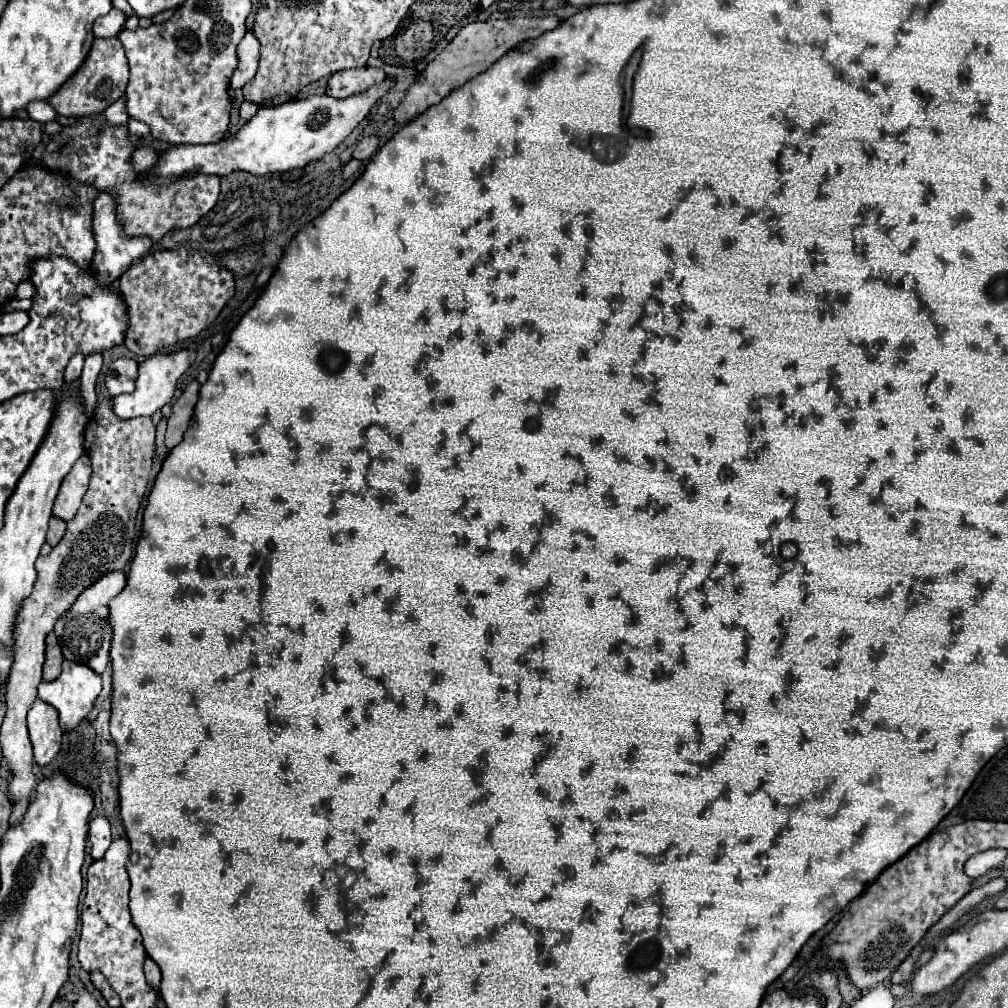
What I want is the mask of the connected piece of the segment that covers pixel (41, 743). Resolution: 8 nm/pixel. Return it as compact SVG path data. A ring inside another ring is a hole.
M36 699L28 711L26 721L34 749L34 761L38 765L48 765L58 755L62 743L58 711L50 703Z

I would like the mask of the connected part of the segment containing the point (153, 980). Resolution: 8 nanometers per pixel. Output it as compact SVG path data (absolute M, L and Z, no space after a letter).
M150 957L144 961L144 975L146 975L146 981L148 981L154 989L160 987L160 969L158 969L158 965L156 965Z

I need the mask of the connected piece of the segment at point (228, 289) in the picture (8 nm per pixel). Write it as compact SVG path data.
M156 251L130 265L120 277L120 291L128 307L130 325L124 345L134 355L154 355L174 343L196 337L234 297L234 275L218 269L206 251Z

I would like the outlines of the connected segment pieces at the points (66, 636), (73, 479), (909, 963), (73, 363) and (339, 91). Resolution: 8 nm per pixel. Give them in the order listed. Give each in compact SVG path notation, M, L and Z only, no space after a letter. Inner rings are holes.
M120 569L102 575L94 583L94 587L86 587L86 591L82 591L82 595L74 601L74 605L56 621L54 633L58 637L58 643L66 659L84 663L96 673L104 673L110 661L108 651L110 651L110 641L112 641L112 627L108 623L108 601L114 595L118 595L118 591L122 591L124 583L126 583L126 575Z
M82 455L74 463L70 473L64 477L52 507L52 515L62 521L70 521L70 517L74 517L80 507L80 501L88 489L88 481L90 481L90 457Z
M918 945L918 947L912 951L912 955L910 955L902 965L896 967L896 971L892 973L892 983L906 983L906 981L910 979L910 975L914 973L914 963L916 963L916 959L918 959L920 953L922 953L922 945Z
M74 355L64 371L64 381L66 383L72 383L76 379L80 379L80 373L82 373L82 365L84 365L84 357L82 355Z
M372 67L346 69L346 71L338 71L330 77L328 91L332 93L334 99L344 99L344 97L356 95L356 93L362 93L376 83L382 83L384 77L386 77L386 73L382 69L372 69Z

